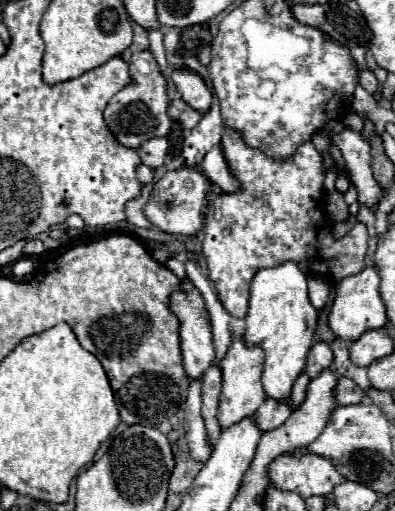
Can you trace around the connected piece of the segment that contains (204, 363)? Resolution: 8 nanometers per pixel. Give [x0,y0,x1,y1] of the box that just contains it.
[172,279,214,377]

